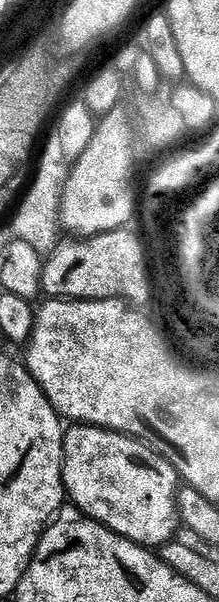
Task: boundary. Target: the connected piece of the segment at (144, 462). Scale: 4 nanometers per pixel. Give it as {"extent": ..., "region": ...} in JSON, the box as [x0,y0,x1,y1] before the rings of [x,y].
{"extent":[62,424,180,548],"region":[[[74,424],[65,431],[62,439],[62,483],[66,486],[66,493],[69,501],[77,506],[87,518],[94,519],[101,526],[106,526],[112,532],[116,532],[121,538],[126,538],[129,542],[135,542],[138,546],[147,548],[161,548],[168,542],[175,541],[174,533],[180,530],[180,519],[178,517],[178,491],[180,489],[180,475],[178,467],[171,464],[169,457],[157,454],[154,450],[149,450],[142,442],[137,442],[137,437],[128,434],[118,434],[115,430],[104,430],[100,426],[88,426],[85,424]]]}

